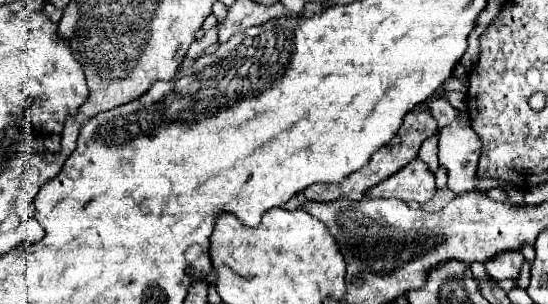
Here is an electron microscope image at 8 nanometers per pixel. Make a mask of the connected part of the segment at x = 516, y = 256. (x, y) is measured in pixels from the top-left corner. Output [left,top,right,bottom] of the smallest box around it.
[485,250,523,280]

